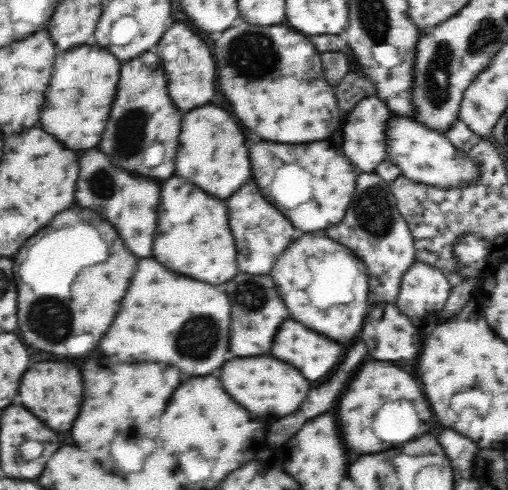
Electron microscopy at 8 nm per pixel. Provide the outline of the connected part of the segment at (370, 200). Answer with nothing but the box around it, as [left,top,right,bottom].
[326,174,417,304]

